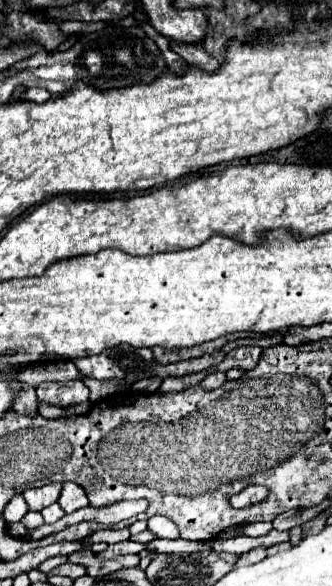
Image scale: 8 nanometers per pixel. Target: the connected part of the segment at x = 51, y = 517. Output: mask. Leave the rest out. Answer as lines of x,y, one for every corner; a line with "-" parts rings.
55,502
55,504
51,504
51,506
47,506
47,508
43,508
41,510
41,514
43,514
43,518
45,518
45,522
47,524
55,524
57,520
61,520
63,516
65,516
65,512
59,508
59,504

